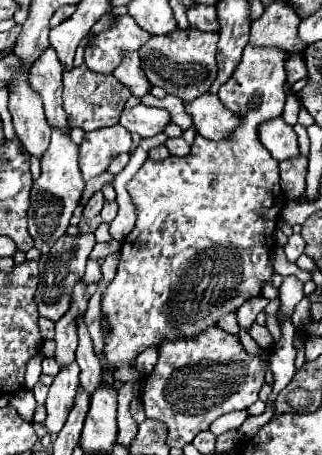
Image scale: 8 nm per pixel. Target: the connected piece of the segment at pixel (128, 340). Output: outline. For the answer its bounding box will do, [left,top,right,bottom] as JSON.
[102,45,286,375]

